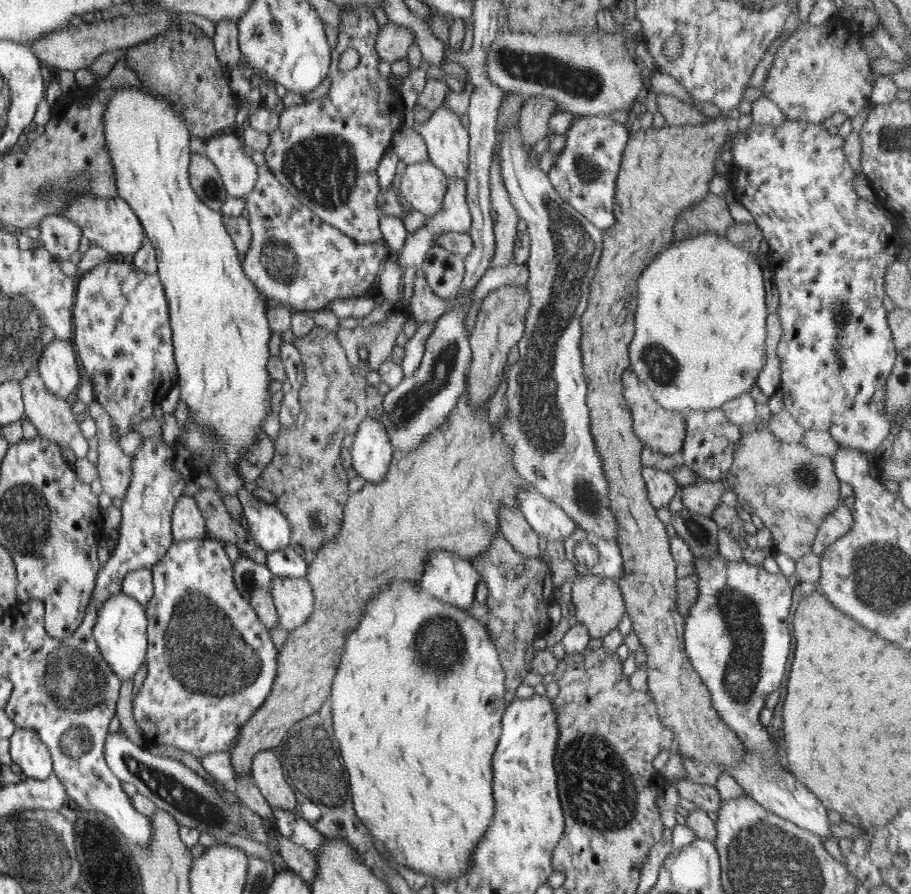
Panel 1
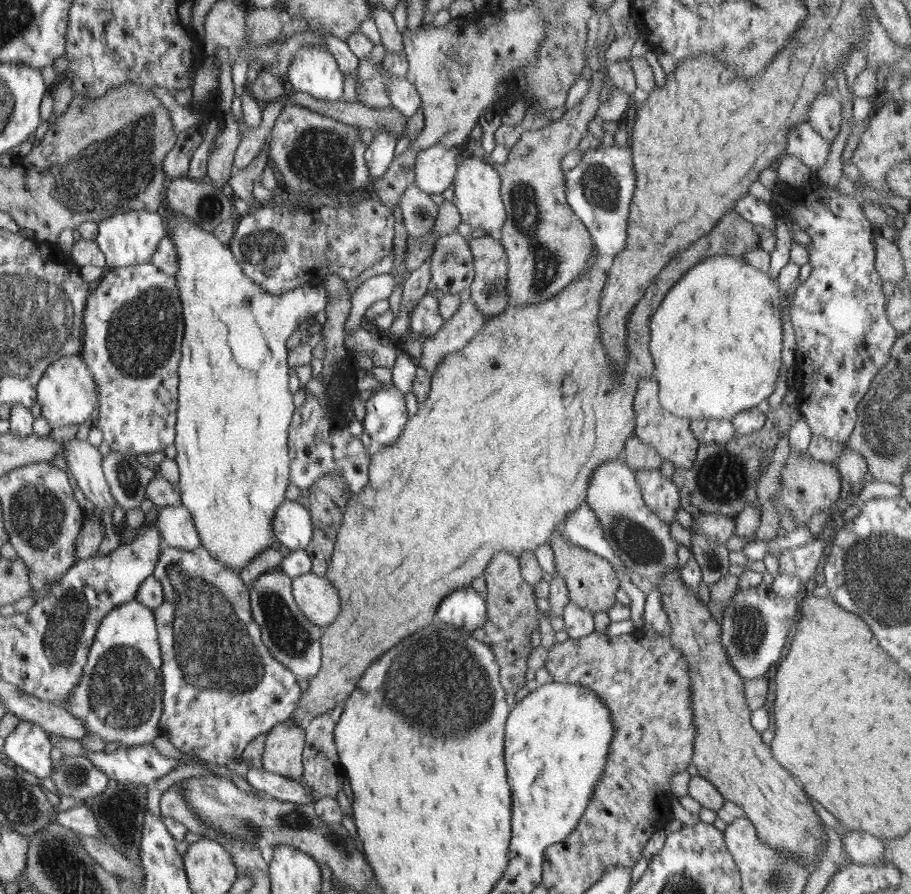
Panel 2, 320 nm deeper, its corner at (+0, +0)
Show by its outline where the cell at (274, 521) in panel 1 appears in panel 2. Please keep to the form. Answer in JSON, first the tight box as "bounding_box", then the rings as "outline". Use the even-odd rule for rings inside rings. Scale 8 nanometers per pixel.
{"bounding_box":[273,501,313,551],"outline":[[[285,501],[273,518],[273,538],[290,551],[305,550],[313,537],[310,511],[300,501]]]}

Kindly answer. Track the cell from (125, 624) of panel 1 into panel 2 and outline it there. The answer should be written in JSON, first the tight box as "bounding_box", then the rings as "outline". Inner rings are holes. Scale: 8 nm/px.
{"bounding_box":[54,599,164,747],"outline":[[[136,599],[117,607],[118,610],[102,622],[102,630],[97,630],[98,642],[93,642],[94,650],[89,652],[90,666],[85,666],[82,682],[78,682],[78,688],[65,701],[54,703],[82,719],[90,735],[106,742],[120,742],[120,747],[150,744],[161,734],[160,721],[164,713],[164,656],[160,654],[161,644],[158,644],[160,631],[156,630],[157,619],[153,610]]]}

